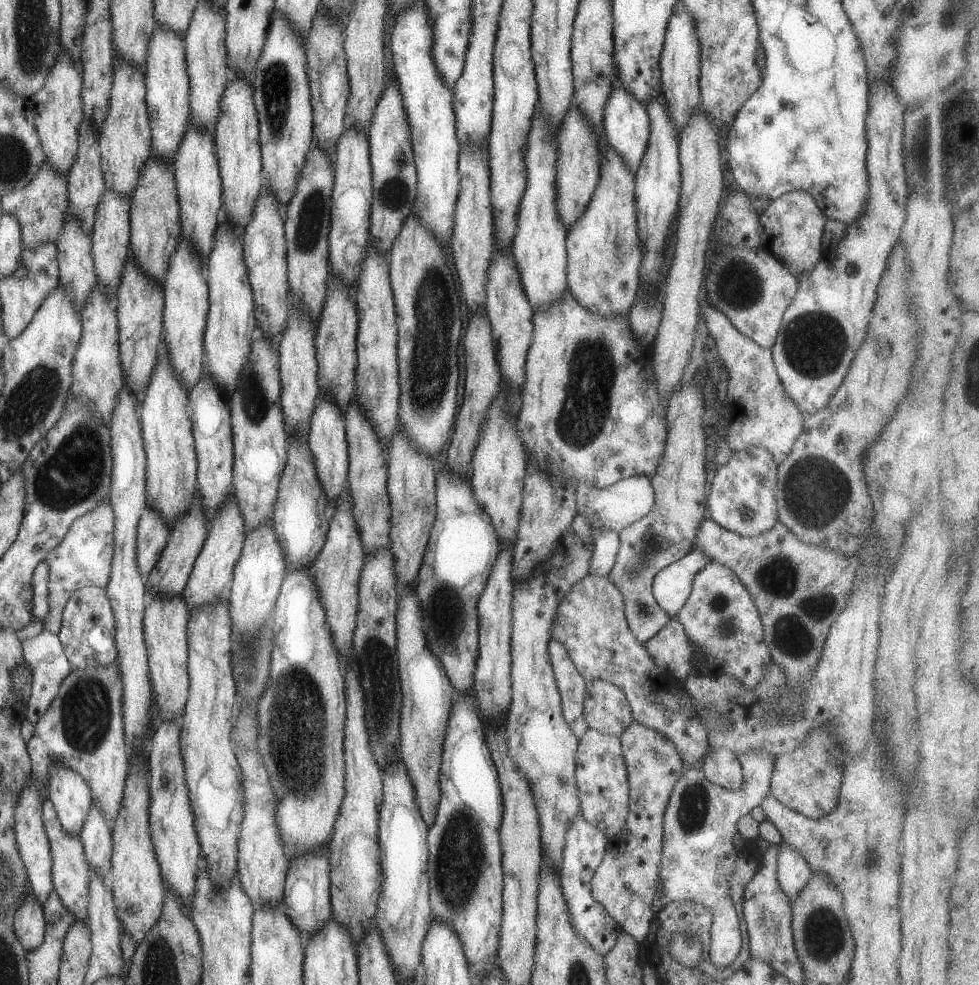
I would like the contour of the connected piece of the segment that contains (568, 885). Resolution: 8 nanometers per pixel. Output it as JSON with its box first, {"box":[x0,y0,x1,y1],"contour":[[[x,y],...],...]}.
{"box":[560,816,619,954],"contour":[[[579,816],[571,822],[571,826],[567,828],[569,832],[565,832],[565,844],[563,844],[563,854],[561,854],[561,872],[560,883],[565,904],[567,904],[567,912],[571,916],[571,924],[573,930],[585,938],[585,942],[599,952],[605,954],[615,944],[615,938],[619,934],[617,922],[615,922],[605,907],[597,902],[591,894],[591,878],[595,868],[599,866],[603,852],[605,852],[605,844],[608,839],[603,836],[599,830],[595,830],[591,824],[587,824],[583,817]]]}

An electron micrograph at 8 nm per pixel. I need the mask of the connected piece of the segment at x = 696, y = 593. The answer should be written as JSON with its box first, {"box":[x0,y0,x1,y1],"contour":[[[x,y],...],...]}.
{"box":[674,561,771,692],"contour":[[[717,561],[707,562],[693,576],[691,592],[674,617],[683,626],[692,650],[705,656],[699,664],[694,665],[696,668],[692,673],[707,678],[731,674],[747,688],[747,692],[753,690],[765,676],[765,666],[771,660],[763,640],[758,610],[748,590],[727,566]]]}

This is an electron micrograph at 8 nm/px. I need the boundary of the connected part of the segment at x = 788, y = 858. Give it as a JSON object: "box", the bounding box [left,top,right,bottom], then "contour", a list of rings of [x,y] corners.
{"box":[776,843,811,900],"contour":[[[780,843],[776,860],[777,886],[787,896],[787,900],[795,900],[799,891],[807,884],[811,876],[807,862],[787,844]]]}

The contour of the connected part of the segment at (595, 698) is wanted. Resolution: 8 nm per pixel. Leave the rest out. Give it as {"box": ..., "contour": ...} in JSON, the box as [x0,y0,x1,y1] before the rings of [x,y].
{"box":[583,679,632,736],"contour":[[[595,679],[585,683],[583,716],[588,729],[619,736],[632,721],[629,701],[615,684]]]}

